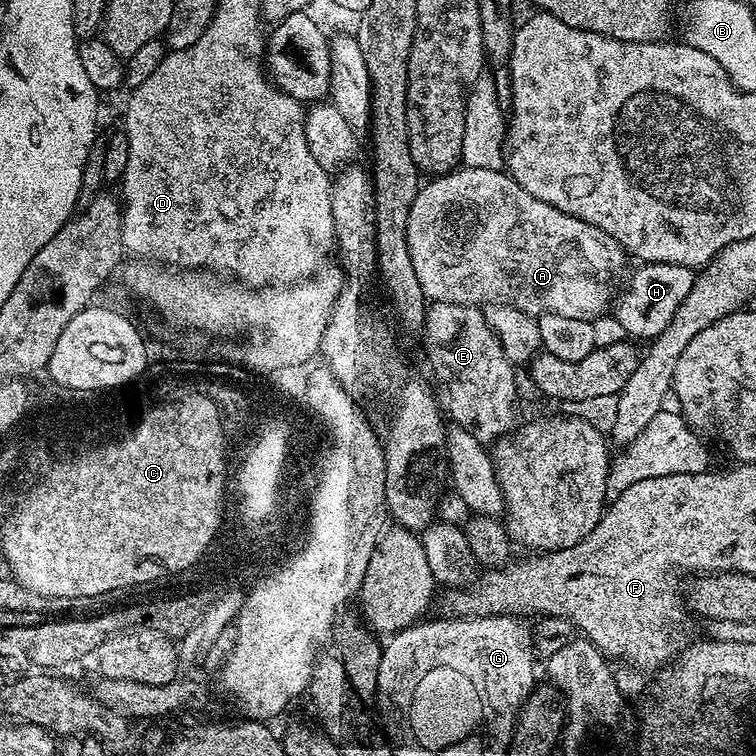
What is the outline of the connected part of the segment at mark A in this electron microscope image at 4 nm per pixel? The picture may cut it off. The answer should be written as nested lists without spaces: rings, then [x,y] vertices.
[[[453,170],[445,172],[429,179],[432,181],[429,184],[427,181],[421,187],[420,193],[414,198],[414,206],[410,206],[410,218],[406,218],[406,246],[410,246],[410,262],[414,262],[414,274],[418,274],[418,286],[422,286],[425,301],[437,300],[438,303],[449,304],[449,306],[458,304],[469,306],[512,305],[535,318],[549,312],[550,314],[562,314],[562,318],[576,318],[589,322],[599,321],[604,316],[602,315],[603,312],[607,308],[609,311],[613,307],[614,297],[618,292],[616,279],[623,274],[624,260],[626,261],[623,246],[614,238],[610,238],[610,234],[606,234],[606,230],[602,230],[590,222],[582,222],[582,218],[574,218],[570,214],[566,214],[556,205],[548,203],[547,200],[534,198],[529,192],[522,190],[520,184],[513,183],[511,179],[504,178],[504,181],[501,182],[500,200],[488,200],[488,187],[491,186],[492,180],[500,179],[501,176],[501,170]]]

